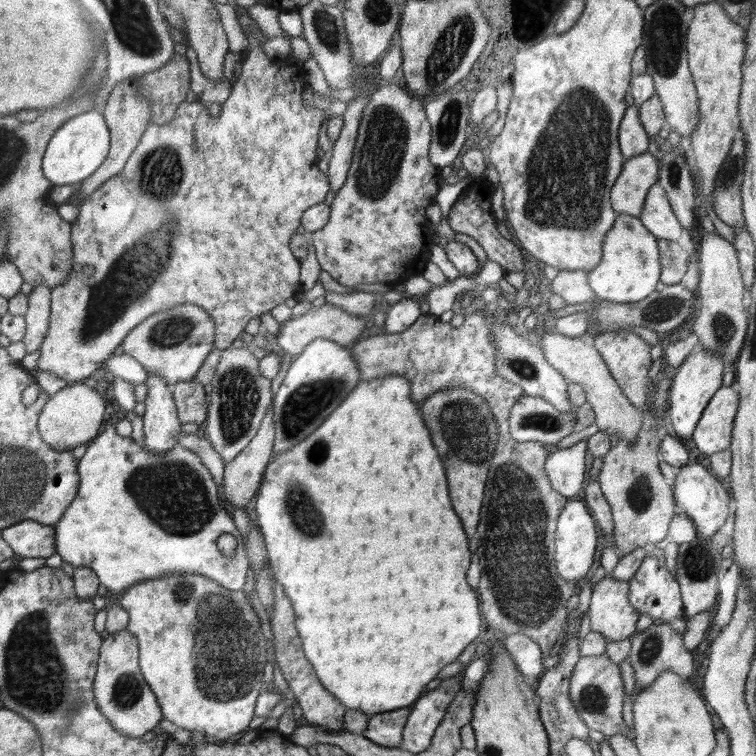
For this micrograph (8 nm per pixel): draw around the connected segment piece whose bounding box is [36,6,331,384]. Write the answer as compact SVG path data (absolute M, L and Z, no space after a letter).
M236 6L236 14L241 27L249 40L248 53L242 54L242 72L238 79L232 83L232 92L228 100L221 106L220 118L210 116L208 108L199 101L186 102L178 105L172 121L164 126L149 123L142 133L138 147L132 152L124 168L109 178L89 198L79 204L79 213L76 221L72 223L71 241L73 248L73 269L65 284L51 288L51 313L49 316L49 329L42 341L40 358L36 371L53 372L68 383L83 382L91 375L100 375L106 359L122 344L126 335L146 318L174 308L178 304L200 304L215 324L214 346L224 350L232 345L240 333L246 328L254 316L261 316L270 312L275 306L285 303L288 298L295 297L301 291L300 273L301 261L294 257L290 251L290 238L300 226L302 214L311 206L324 203L331 186L326 173L318 169L320 159L316 155L319 147L319 135L324 119L324 112L318 107L310 107L304 101L304 92L308 88L304 68L295 64L288 64L288 60L272 60L266 56L262 43L270 40L253 22L252 17L244 7Z

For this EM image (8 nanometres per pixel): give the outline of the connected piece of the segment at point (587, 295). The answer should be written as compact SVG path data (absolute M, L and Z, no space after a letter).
M559 269L551 281L553 291L567 304L578 304L596 300L595 292L589 285L587 271L565 271Z

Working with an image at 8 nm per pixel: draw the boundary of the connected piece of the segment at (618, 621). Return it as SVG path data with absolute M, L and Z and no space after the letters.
M604 543L604 549L600 556L600 566L606 570L605 576L592 590L592 598L588 612L590 613L590 625L592 631L602 634L607 641L622 641L629 639L636 631L636 622L639 612L628 604L628 584L625 581L614 579L614 568L619 561L620 553L611 547L610 543Z

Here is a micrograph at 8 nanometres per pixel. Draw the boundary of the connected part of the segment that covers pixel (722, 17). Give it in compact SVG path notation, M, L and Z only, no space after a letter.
M715 1L699 4L694 7L694 17L687 30L687 59L695 88L698 96L698 125L692 131L691 146L692 157L694 163L694 173L700 175L700 184L696 183L696 192L698 199L702 197L699 195L706 195L708 201L713 205L713 190L715 189L715 178L726 160L726 156L731 150L732 143L736 136L741 131L740 127L740 92L742 90L742 67L745 57L745 29L743 26L736 24L728 13Z

